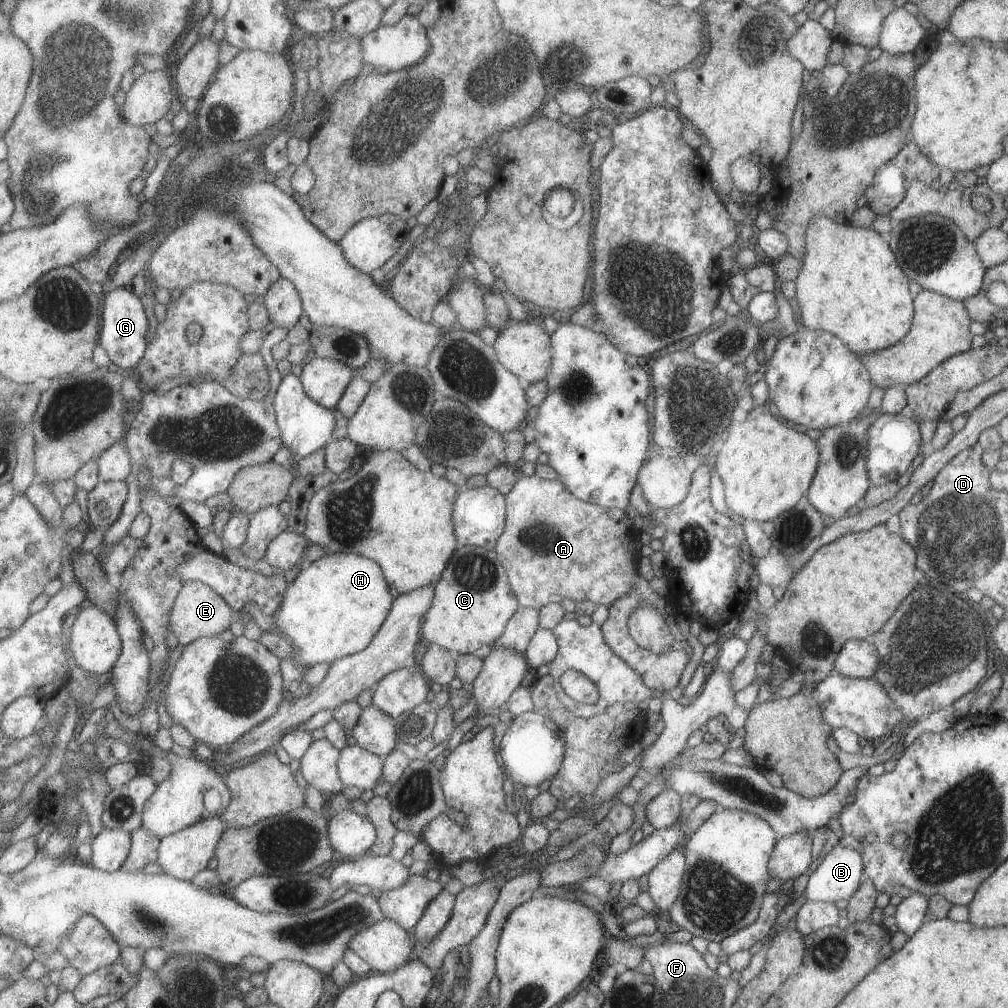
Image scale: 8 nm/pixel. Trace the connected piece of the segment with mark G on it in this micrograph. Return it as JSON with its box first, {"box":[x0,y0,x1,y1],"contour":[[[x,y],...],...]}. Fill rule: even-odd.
{"box":[101,287,149,370],"contour":[[[118,287],[106,294],[102,308],[102,319],[105,324],[101,329],[101,342],[110,354],[113,367],[135,370],[148,350],[149,318],[145,312],[145,304],[129,287]]]}

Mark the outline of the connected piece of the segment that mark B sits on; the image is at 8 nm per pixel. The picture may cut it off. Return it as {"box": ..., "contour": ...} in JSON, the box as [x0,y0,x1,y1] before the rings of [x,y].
{"box":[806,843,864,903],"contour":[[[837,843],[821,856],[821,863],[808,876],[806,900],[835,903],[848,899],[864,878],[860,852]]]}

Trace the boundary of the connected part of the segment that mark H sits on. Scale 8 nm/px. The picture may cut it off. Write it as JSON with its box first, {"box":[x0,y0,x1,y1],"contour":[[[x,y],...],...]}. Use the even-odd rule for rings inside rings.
{"box":[259,552,395,667],"contour":[[[326,552],[320,559],[305,565],[289,584],[281,610],[273,617],[273,627],[276,629],[264,632],[259,642],[267,645],[279,658],[292,657],[303,667],[315,666],[320,662],[331,665],[337,659],[365,650],[373,642],[388,619],[395,599],[389,590],[384,568],[381,568],[376,560],[355,553]]]}

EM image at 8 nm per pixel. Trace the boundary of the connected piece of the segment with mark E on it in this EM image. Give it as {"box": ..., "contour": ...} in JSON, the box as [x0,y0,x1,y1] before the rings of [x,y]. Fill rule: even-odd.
{"box":[172,579,235,646],"contour":[[[193,579],[180,590],[172,612],[173,642],[187,646],[201,637],[220,636],[235,621],[235,610],[228,600],[204,581]]]}

